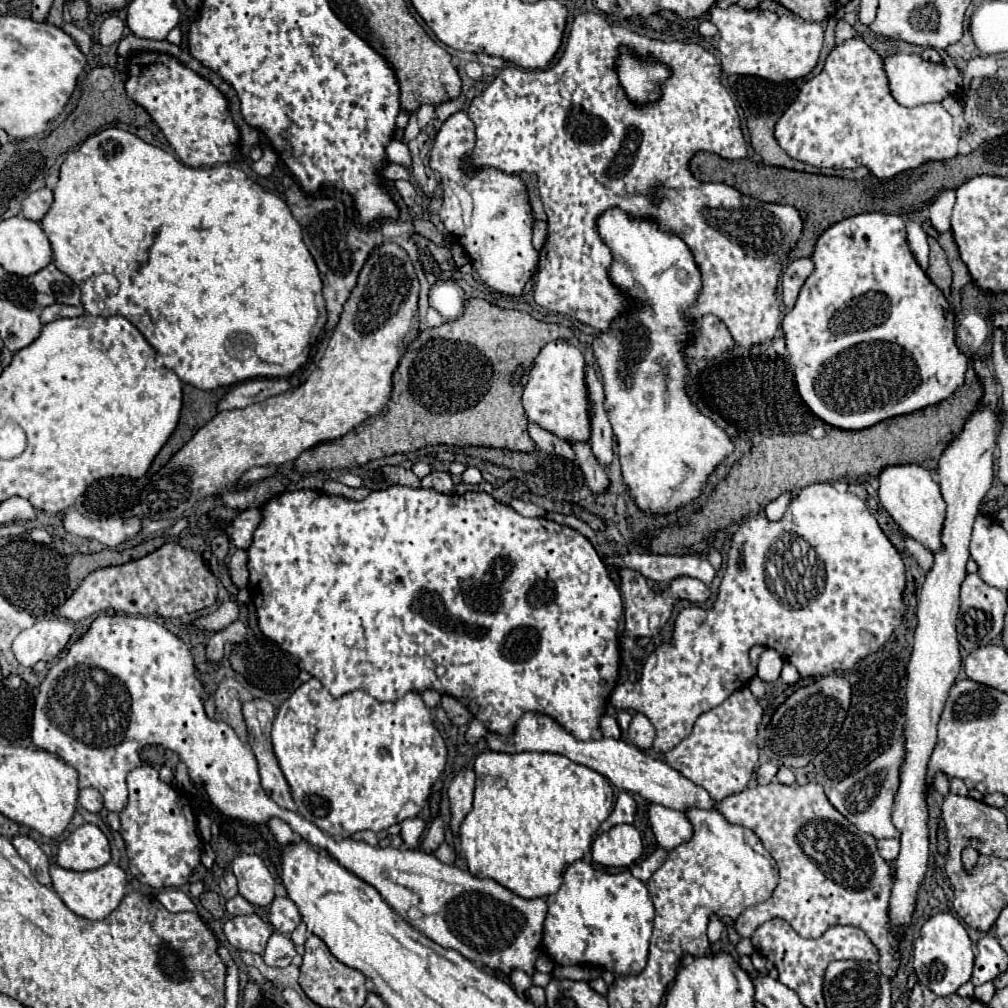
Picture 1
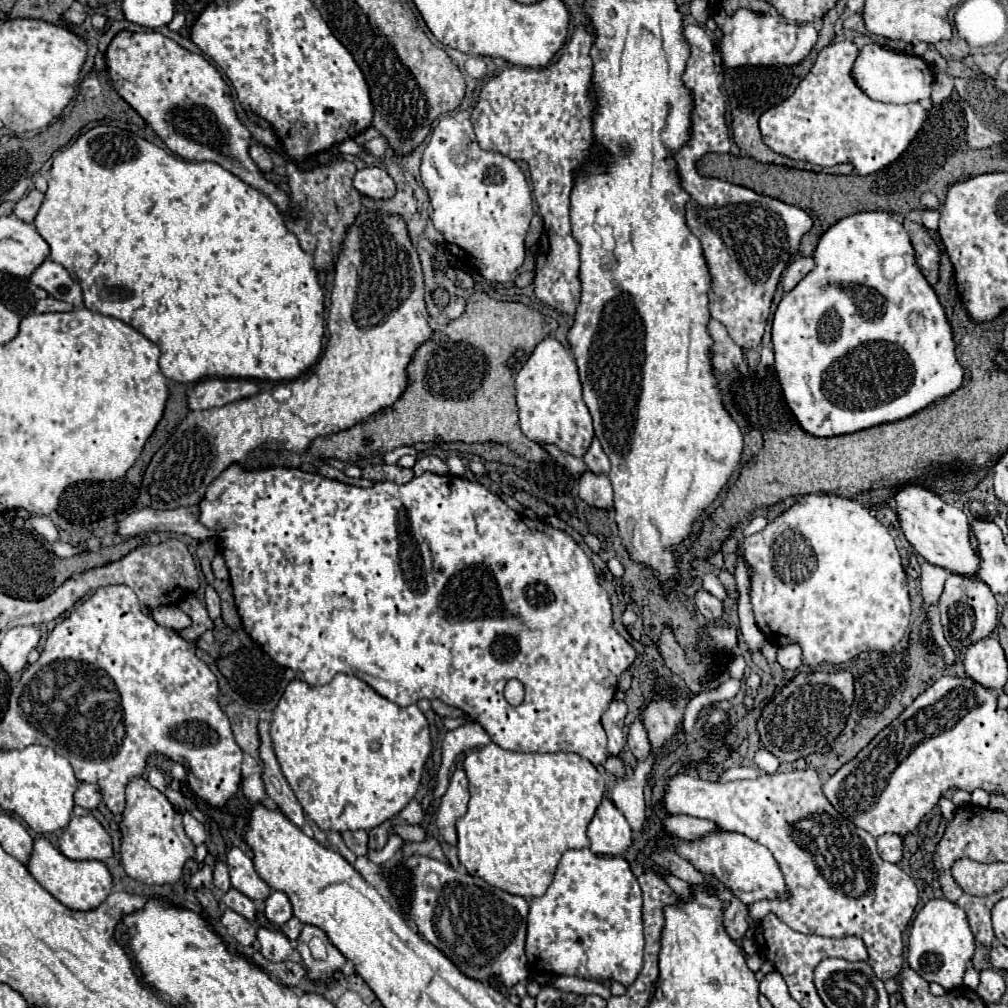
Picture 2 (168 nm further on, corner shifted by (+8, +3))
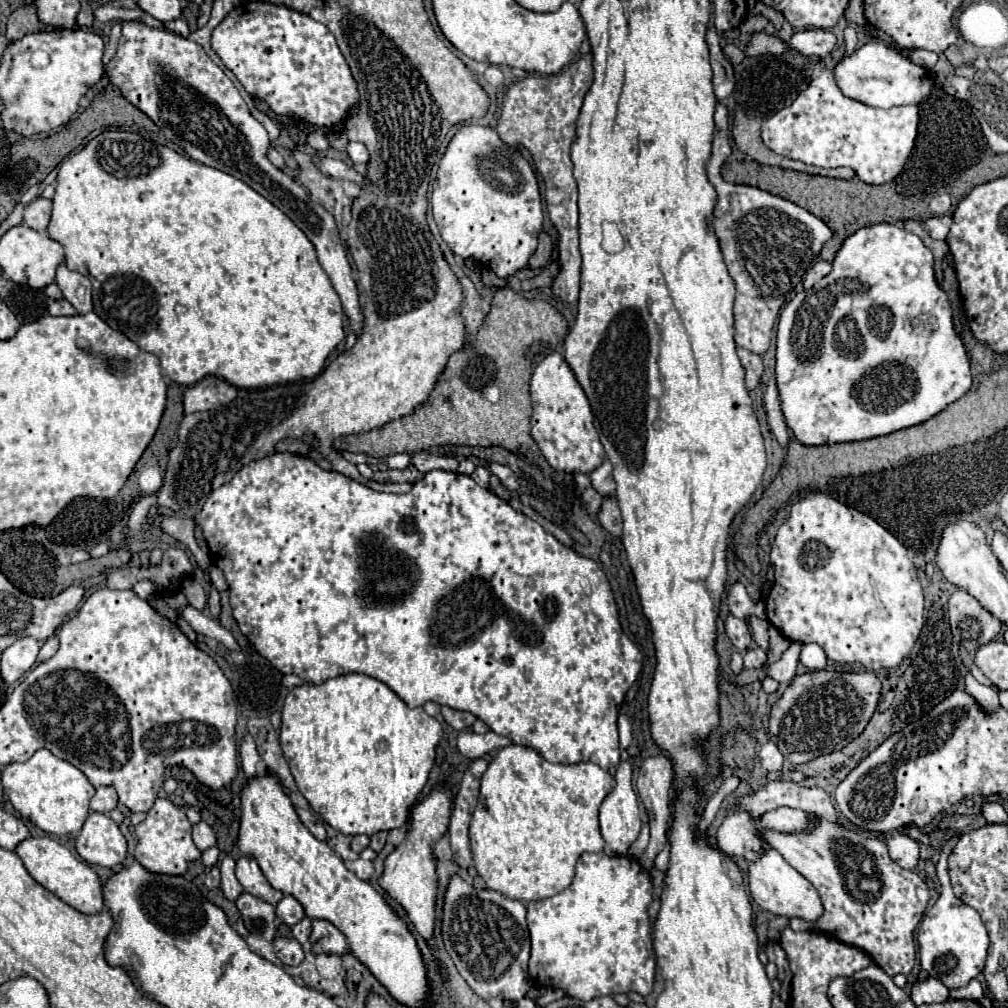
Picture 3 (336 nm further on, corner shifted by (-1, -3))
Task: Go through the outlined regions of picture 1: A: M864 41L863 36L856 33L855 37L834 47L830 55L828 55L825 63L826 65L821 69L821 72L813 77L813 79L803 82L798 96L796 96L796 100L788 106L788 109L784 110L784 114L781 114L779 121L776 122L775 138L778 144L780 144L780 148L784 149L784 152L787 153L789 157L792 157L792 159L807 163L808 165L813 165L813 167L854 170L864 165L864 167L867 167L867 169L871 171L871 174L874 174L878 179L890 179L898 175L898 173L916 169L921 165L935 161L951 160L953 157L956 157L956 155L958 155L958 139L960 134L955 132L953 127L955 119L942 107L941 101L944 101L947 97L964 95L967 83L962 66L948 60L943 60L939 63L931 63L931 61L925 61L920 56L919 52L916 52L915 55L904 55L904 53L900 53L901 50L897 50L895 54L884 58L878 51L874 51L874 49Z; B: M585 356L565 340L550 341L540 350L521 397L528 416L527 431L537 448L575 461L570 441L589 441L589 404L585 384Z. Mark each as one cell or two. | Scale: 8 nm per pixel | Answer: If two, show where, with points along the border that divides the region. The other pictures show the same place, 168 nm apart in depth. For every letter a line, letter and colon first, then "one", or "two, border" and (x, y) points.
A: two, border (885, 58), (883, 69), (891, 94), (902, 105), (913, 107), (925, 102), (940, 102)
B: two, border (529, 422), (536, 422), (568, 442)

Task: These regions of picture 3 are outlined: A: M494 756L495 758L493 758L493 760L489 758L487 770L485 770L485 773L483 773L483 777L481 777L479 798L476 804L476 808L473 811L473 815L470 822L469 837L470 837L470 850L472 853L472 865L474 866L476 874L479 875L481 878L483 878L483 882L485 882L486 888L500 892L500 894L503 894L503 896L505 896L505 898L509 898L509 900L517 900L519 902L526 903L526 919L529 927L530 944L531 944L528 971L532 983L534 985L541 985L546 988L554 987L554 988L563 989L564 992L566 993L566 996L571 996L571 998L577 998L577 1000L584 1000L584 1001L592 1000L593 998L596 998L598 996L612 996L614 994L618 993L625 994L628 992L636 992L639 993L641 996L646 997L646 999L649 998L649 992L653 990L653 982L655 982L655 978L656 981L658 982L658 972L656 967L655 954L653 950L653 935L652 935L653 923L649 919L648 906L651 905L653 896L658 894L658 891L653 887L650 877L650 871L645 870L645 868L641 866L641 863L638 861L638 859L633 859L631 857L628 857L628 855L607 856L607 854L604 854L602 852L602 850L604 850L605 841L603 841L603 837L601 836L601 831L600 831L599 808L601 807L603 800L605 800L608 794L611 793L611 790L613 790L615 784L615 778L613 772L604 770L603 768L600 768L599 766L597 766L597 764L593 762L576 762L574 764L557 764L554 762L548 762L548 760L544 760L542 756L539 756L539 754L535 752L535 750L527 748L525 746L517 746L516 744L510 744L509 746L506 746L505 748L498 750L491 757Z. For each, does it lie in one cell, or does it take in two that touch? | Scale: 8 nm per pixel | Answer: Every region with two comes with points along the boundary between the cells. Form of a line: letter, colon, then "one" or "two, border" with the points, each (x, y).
A: two, border (601, 852), (585, 851), (576, 860), (574, 876), (567, 887), (554, 895), (526, 903)

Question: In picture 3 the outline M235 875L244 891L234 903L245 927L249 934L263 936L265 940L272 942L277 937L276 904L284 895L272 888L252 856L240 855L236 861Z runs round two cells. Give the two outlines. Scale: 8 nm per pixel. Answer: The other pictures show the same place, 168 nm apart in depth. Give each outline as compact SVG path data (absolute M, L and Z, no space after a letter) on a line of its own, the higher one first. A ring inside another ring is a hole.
M240 855L236 861L235 875L245 892L269 902L274 907L284 896L279 890L272 888L252 856Z
M249 892L243 893L234 901L243 918L249 934L263 936L268 942L272 942L276 934L276 907L257 898Z

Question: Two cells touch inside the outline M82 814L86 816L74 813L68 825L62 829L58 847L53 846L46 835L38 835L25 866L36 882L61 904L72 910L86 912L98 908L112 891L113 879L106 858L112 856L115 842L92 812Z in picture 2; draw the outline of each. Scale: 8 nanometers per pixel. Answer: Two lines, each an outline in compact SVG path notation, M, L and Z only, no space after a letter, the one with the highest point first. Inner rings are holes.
M92 812L82 814L86 816L74 813L68 825L60 832L60 852L71 860L108 862L106 858L112 856L112 845L115 842Z
M38 835L37 839L34 839L30 859L25 866L42 888L72 910L82 912L94 910L106 900L112 891L113 879L108 864L99 860L66 858L58 847L52 845L46 835Z

